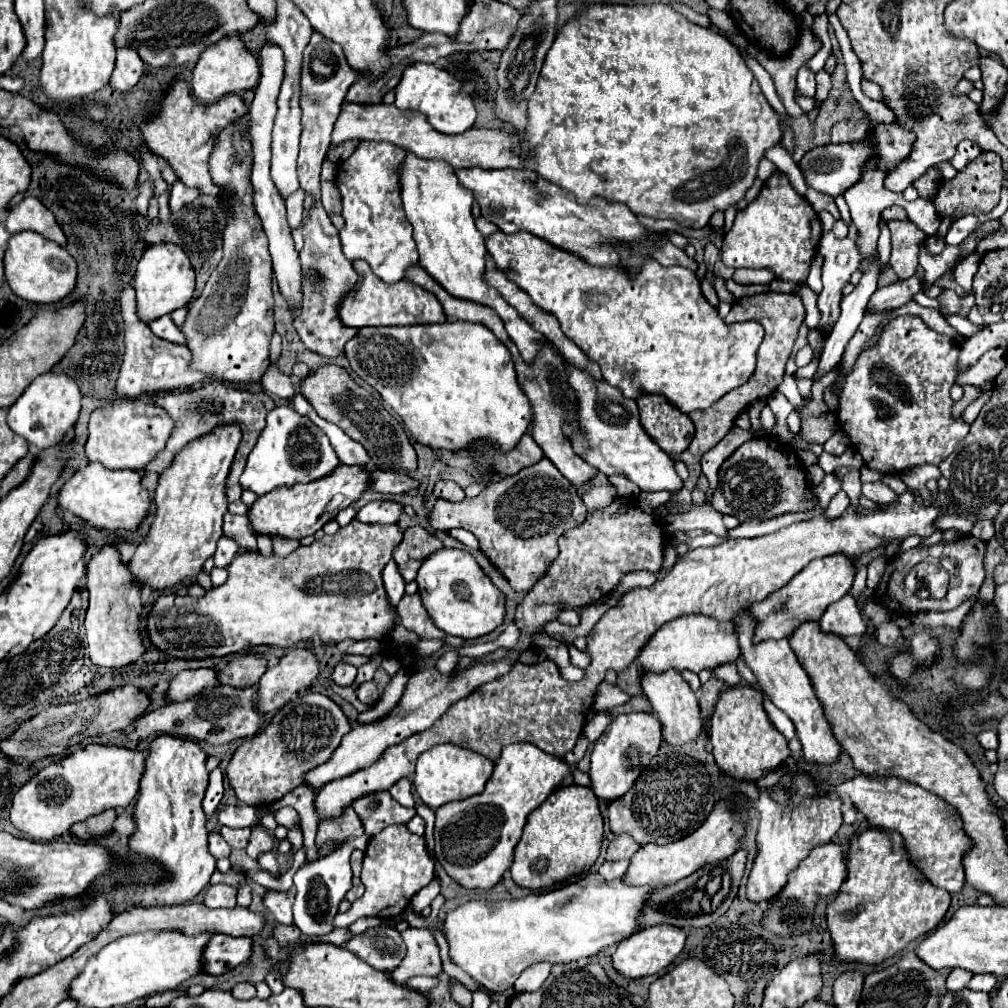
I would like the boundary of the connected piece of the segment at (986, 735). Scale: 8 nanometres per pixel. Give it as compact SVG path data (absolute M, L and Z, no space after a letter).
M981 731L977 735L979 743L985 747L985 749L997 749L999 745L999 739L997 739L997 731Z

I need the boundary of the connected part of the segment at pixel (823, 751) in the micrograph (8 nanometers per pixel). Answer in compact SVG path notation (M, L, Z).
M747 609L739 611L731 621L733 621L737 637L739 637L741 655L745 659L747 667L755 673L757 683L761 685L765 695L773 701L773 705L779 707L783 713L787 713L789 719L795 723L797 737L803 745L805 759L815 761L815 763L835 763L839 757L841 745L837 743L835 735L831 733L831 727L823 715L821 703L815 697L815 689L813 689L813 681L809 679L809 673L805 673L805 669L801 667L801 661L797 659L797 655L793 655L793 649L789 647L787 639L781 639L781 641L767 639L761 643L753 643L753 633L755 633L757 621Z

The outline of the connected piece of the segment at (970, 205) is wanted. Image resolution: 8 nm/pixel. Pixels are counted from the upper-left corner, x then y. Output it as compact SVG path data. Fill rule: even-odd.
M982 152L977 159L973 159L963 171L957 171L957 175L951 181L939 181L937 185L937 215L941 219L961 219L965 215L987 215L997 207L999 197L999 185L1003 181L1003 167L1001 157L995 152Z

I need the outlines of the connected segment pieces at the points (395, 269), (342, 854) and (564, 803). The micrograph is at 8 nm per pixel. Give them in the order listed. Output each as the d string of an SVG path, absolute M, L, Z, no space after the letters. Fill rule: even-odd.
M361 141L353 155L345 159L337 167L335 185L343 197L343 219L345 227L339 231L343 253L349 261L363 259L371 265L373 273L387 283L401 281L405 277L405 269L415 265L417 245L413 241L413 227L407 221L401 197L399 197L399 183L395 169L405 157L405 149L393 143L375 143L375 141Z
M357 837L349 839L349 845L343 845L341 849L319 857L317 861L307 861L297 873L295 873L295 889L297 897L293 903L293 923L305 933L305 935L325 935L333 931L333 917L337 915L339 901L345 897L345 893L351 889L351 867L349 867L349 855L357 847L367 847L369 837Z
M581 785L561 787L529 815L521 841L515 847L513 865L509 869L511 877L519 887L547 889L579 871L589 869L599 857L601 841L603 817L593 789Z

